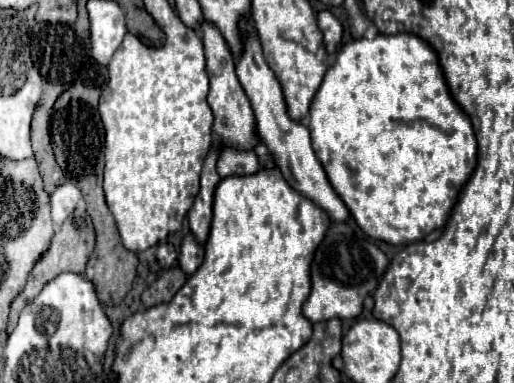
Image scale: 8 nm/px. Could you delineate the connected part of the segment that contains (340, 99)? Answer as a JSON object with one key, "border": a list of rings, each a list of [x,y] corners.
{"border":[[[412,33],[376,35],[374,39],[356,39],[352,43],[346,43],[338,53],[336,63],[324,75],[322,85],[318,87],[318,91],[310,103],[310,135],[312,135],[312,147],[330,179],[330,185],[340,195],[340,199],[346,203],[346,207],[348,207],[350,215],[354,217],[354,221],[358,223],[358,227],[368,237],[386,241],[390,245],[406,245],[406,243],[424,239],[438,227],[444,227],[446,221],[450,219],[452,207],[456,205],[462,187],[466,185],[466,181],[470,179],[470,175],[474,173],[474,169],[478,165],[478,145],[476,145],[476,137],[472,131],[472,123],[470,123],[468,115],[450,97],[450,91],[444,83],[444,75],[440,71],[436,53],[424,39],[420,39]]]}

